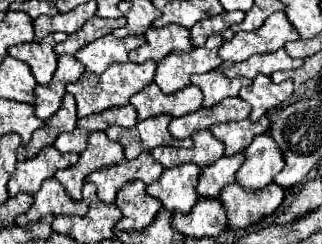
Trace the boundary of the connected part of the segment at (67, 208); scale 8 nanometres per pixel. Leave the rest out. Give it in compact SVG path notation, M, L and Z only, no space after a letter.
M48 178L42 188L34 194L34 204L24 212L16 224L32 224L40 220L46 214L74 214L74 216L84 216L88 212L88 204L84 200L72 200L64 186L56 178Z

